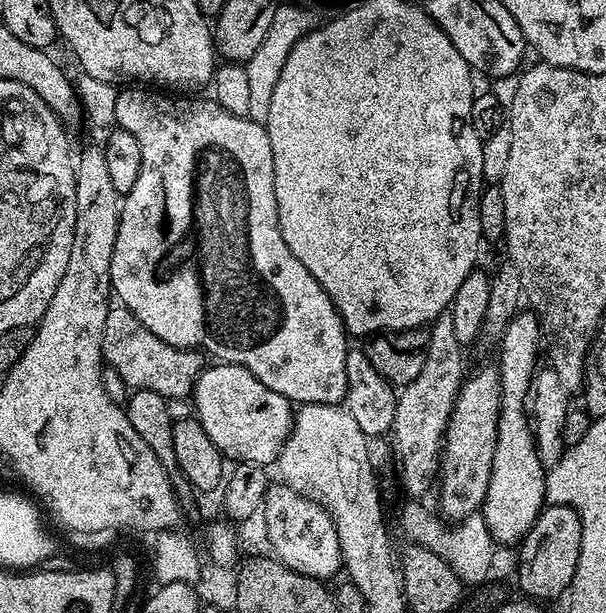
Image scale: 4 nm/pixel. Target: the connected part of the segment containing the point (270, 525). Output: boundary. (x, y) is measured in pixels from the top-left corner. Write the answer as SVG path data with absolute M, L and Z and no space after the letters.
M280 482L274 483L267 490L263 503L263 517L265 516L265 536L273 547L272 555L281 563L286 564L291 570L301 572L304 576L314 576L316 580L328 581L328 576L333 576L342 571L341 551L339 550L339 534L327 514L327 510L317 500L305 496Z

